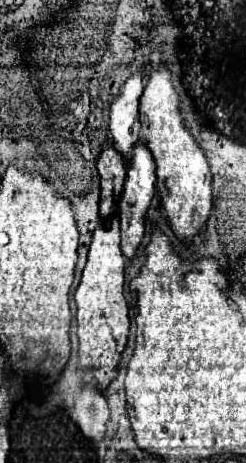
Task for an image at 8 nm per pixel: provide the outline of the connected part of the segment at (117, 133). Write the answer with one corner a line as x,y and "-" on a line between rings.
139,74
131,76
123,86
117,100
111,104
111,122
109,132
119,152
125,156
131,152
131,146
139,142
139,98
143,94
143,78

